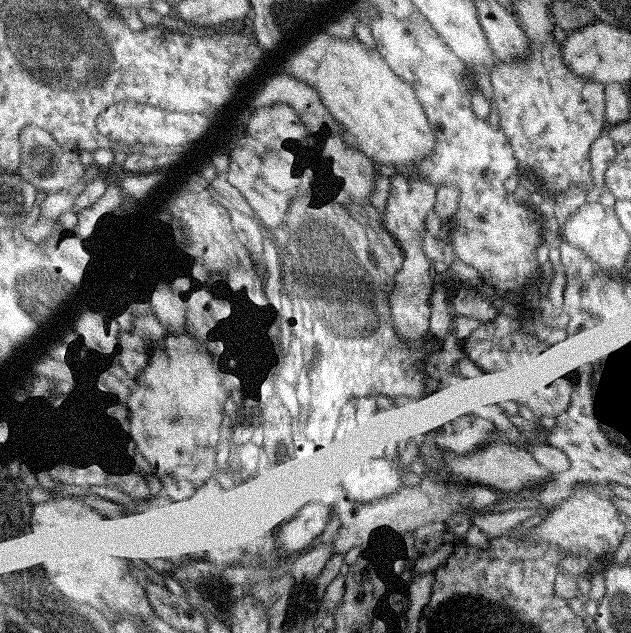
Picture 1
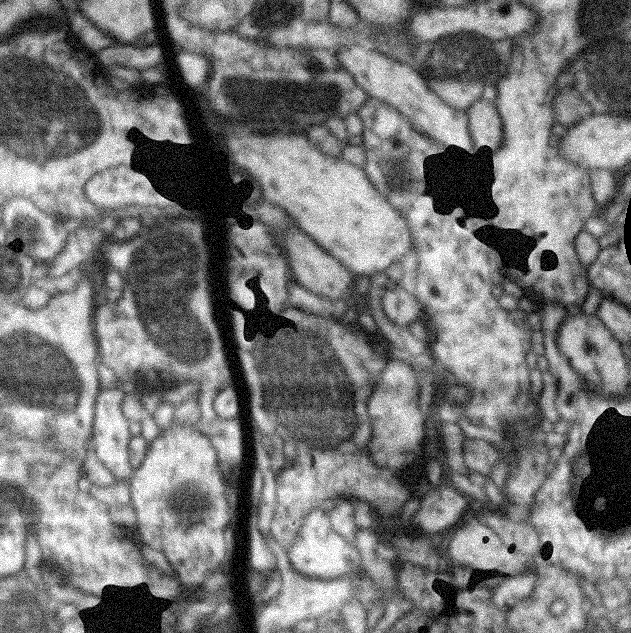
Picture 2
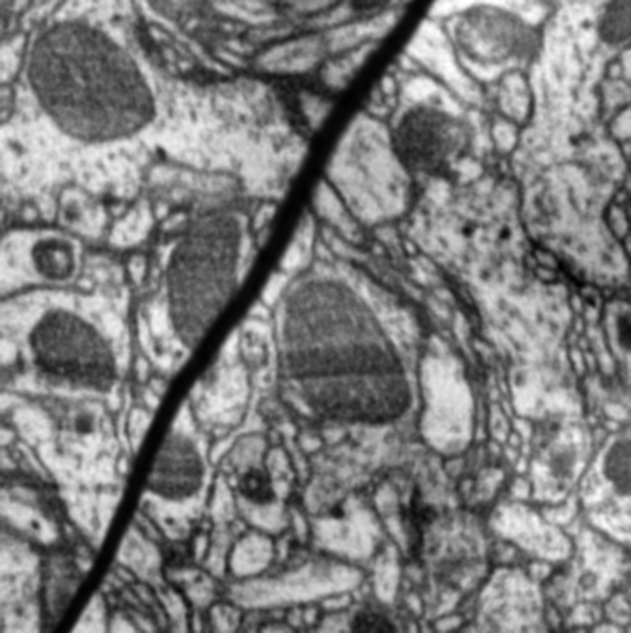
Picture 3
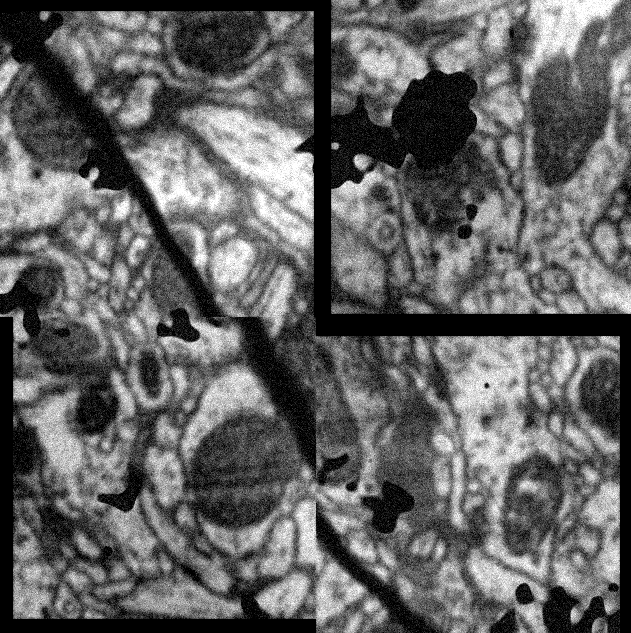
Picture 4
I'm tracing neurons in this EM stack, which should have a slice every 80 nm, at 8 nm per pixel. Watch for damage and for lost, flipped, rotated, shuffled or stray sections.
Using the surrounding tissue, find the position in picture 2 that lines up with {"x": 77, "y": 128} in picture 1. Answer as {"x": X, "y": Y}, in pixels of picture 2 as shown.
{"x": 60, "y": 195}

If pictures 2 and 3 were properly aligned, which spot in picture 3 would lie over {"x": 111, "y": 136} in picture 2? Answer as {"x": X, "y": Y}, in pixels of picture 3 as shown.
{"x": 158, "y": 117}

